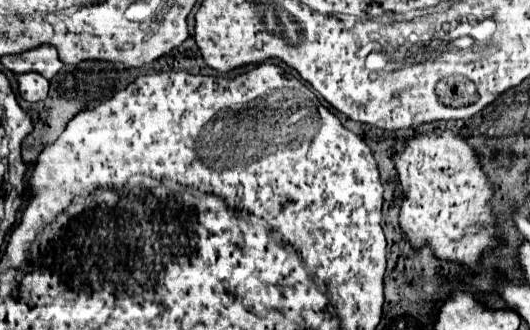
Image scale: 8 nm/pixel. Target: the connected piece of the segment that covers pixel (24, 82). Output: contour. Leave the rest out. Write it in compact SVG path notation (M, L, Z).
M21 73L19 75L19 93L25 101L41 101L47 97L49 81L39 73Z

